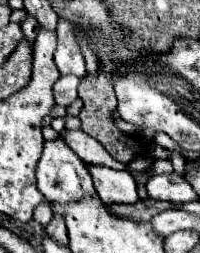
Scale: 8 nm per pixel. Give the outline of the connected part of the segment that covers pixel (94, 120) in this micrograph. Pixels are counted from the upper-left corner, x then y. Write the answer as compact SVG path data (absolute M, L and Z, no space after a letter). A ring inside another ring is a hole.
M98 70L96 74L86 74L86 76L82 78L82 82L80 82L78 94L80 94L82 102L84 102L84 108L82 108L82 112L80 112L80 120L82 120L82 126L80 126L80 128L82 128L88 136L96 138L96 140L110 152L110 156L116 158L118 162L124 162L124 164L132 162L132 160L138 156L138 150L140 150L138 146L142 146L144 142L142 142L140 138L136 138L136 136L130 136L130 134L126 134L126 132L120 132L120 130L116 128L116 124L114 124L112 110L116 110L116 94L114 94L114 84L112 84L110 74L106 74L104 70ZM128 140L134 140L138 146L136 146L136 148L134 148L134 146L128 146L128 144L126 144Z

